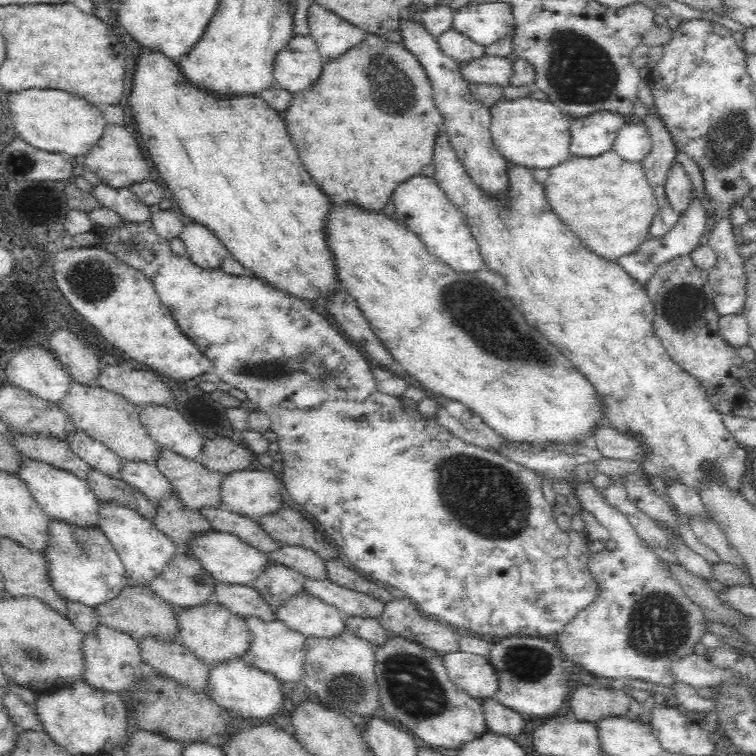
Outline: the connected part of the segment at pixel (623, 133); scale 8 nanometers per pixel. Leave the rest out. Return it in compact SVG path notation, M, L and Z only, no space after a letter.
M628 122L620 128L612 150L626 161L642 161L650 150L651 140L642 124Z

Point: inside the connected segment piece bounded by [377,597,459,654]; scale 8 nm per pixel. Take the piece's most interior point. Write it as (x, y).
(401, 616)

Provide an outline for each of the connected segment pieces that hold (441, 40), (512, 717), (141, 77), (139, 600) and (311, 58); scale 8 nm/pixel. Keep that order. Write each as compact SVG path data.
M454 27L446 29L446 32L437 36L437 43L442 52L452 57L458 64L468 59L478 58L485 53L481 44L474 42Z
M493 697L481 699L481 707L485 716L486 728L490 732L506 734L506 736L514 736L520 732L524 718L526 718L524 715L500 704Z
M144 45L134 66L134 84L128 96L128 106L132 108L133 118L138 124L138 130L143 138L147 154L154 162L155 177L163 178L169 190L173 194L172 202L177 206L177 210L183 215L190 216L192 220L208 230L211 230L216 237L224 243L230 255L248 268L252 276L262 278L267 282L272 282L273 286L278 286L293 296L302 296L302 298L322 298L324 294L330 294L334 288L338 288L338 281L334 278L334 268L330 268L330 252L326 252L326 246L322 244L322 216L326 214L326 194L320 190L320 186L310 178L306 168L302 166L302 159L296 150L296 145L292 142L288 131L284 113L278 109L270 107L266 100L259 94L254 93L216 93L206 87L198 87L192 83L186 73L181 70L178 60L166 56L160 49L152 49Z
M126 585L118 596L94 605L93 609L99 616L100 623L129 634L136 642L146 635L158 635L164 639L177 638L175 608L154 594L147 585Z
M295 34L277 52L273 69L274 84L291 93L310 88L320 76L324 61L317 42L310 34Z

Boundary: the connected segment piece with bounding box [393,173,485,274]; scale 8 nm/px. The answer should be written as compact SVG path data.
M421 173L402 181L394 190L396 219L415 232L426 250L458 273L476 273L485 265L478 243L460 212L446 196L435 177Z

